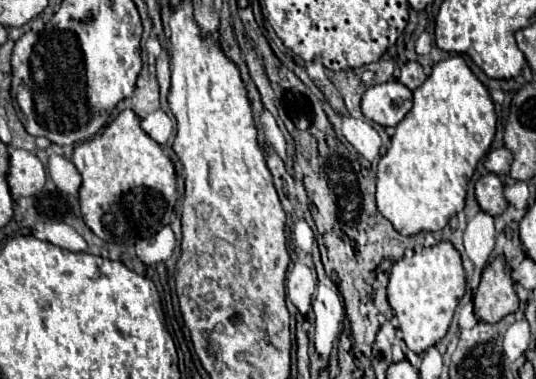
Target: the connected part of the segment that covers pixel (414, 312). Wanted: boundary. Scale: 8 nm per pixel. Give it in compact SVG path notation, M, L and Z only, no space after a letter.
M449 240L423 248L419 254L409 252L395 262L387 286L387 300L399 320L399 330L403 332L405 344L417 354L425 352L429 346L435 346L447 334L453 312L463 294L465 272L461 266L461 256Z

